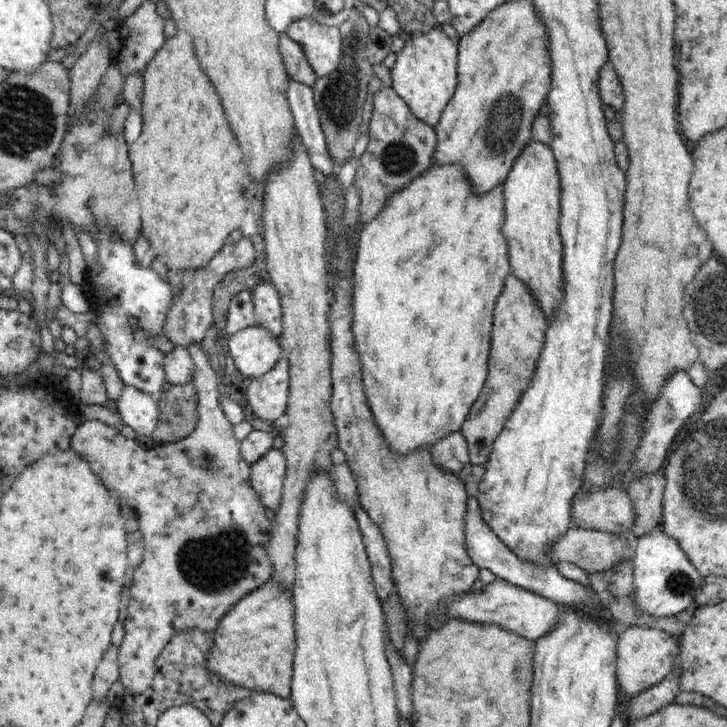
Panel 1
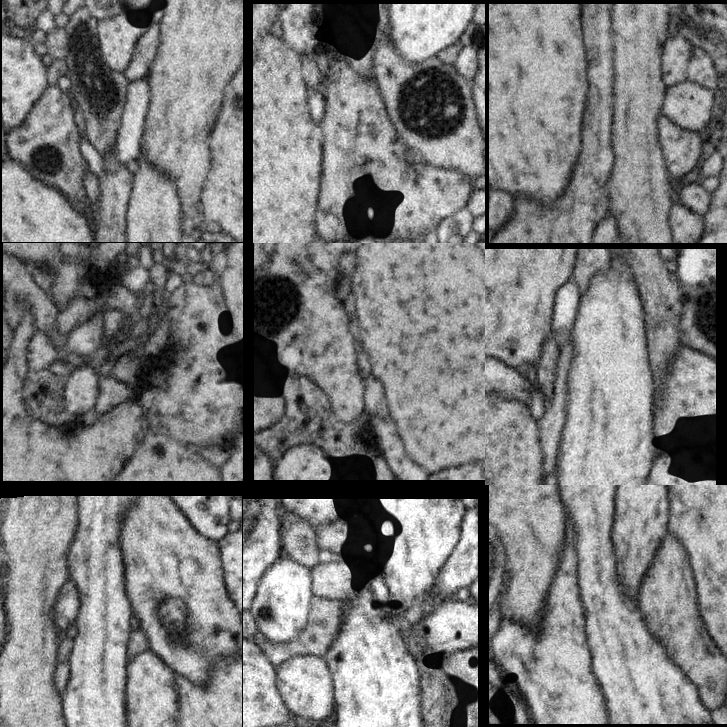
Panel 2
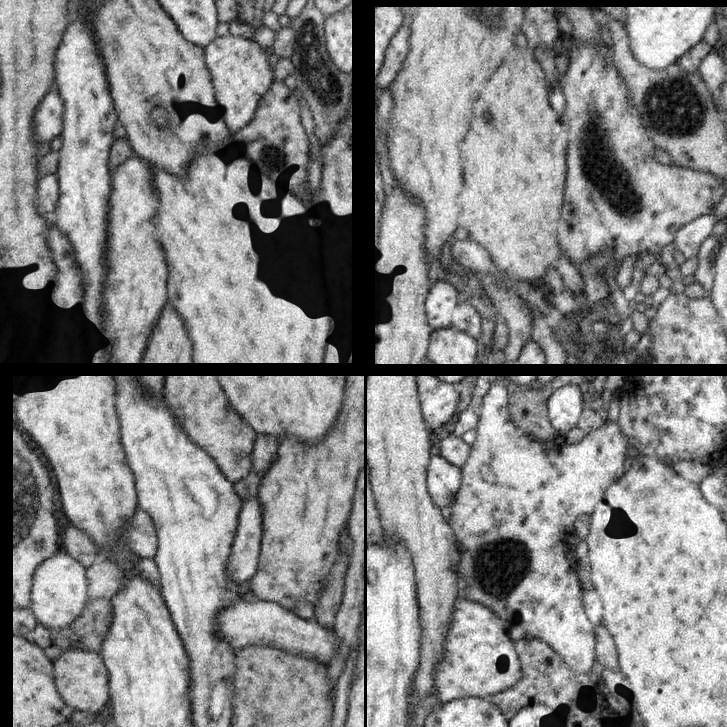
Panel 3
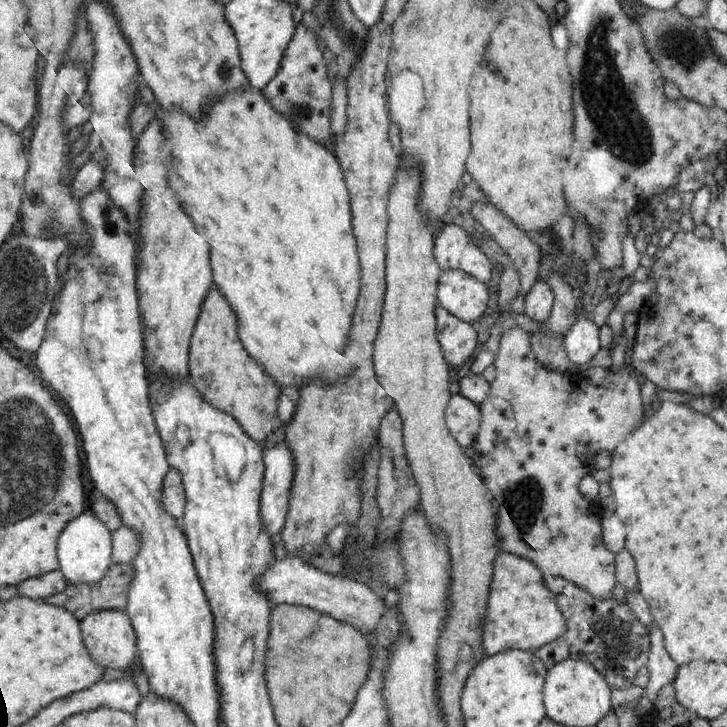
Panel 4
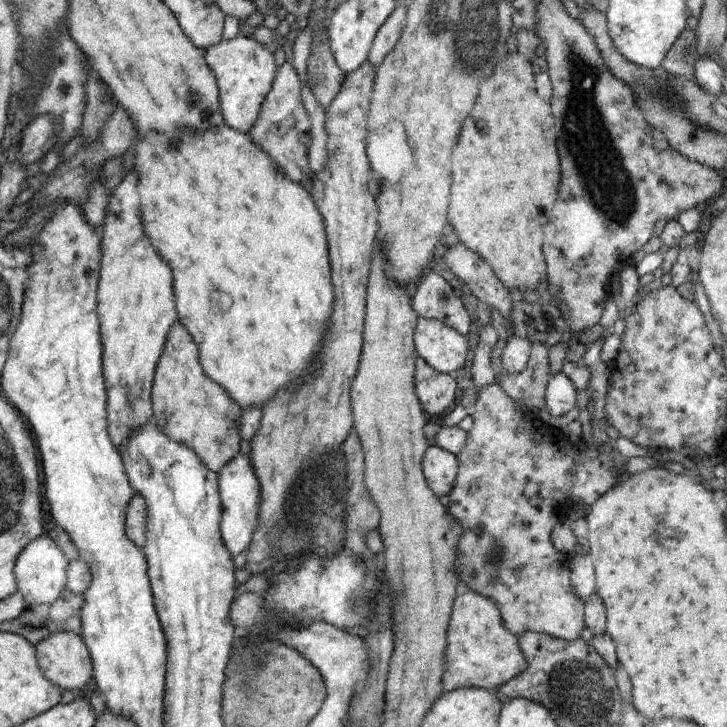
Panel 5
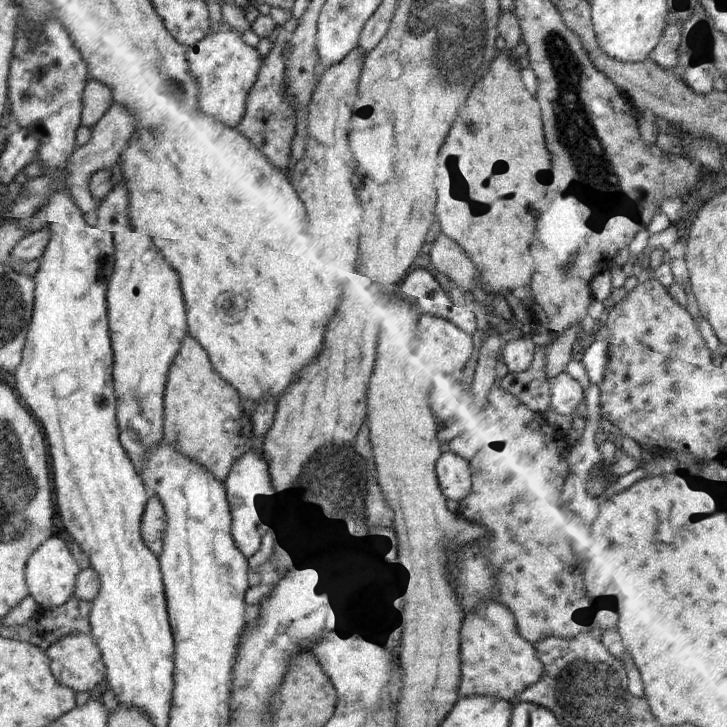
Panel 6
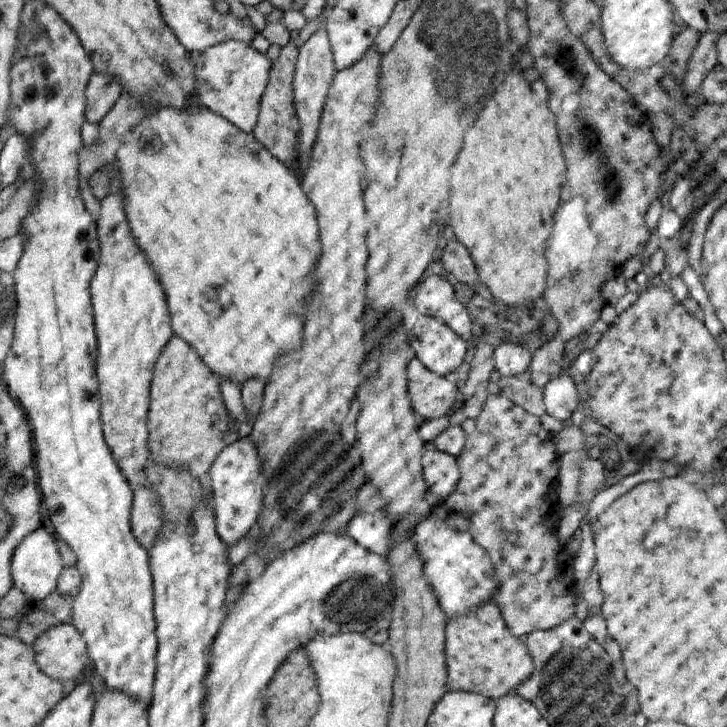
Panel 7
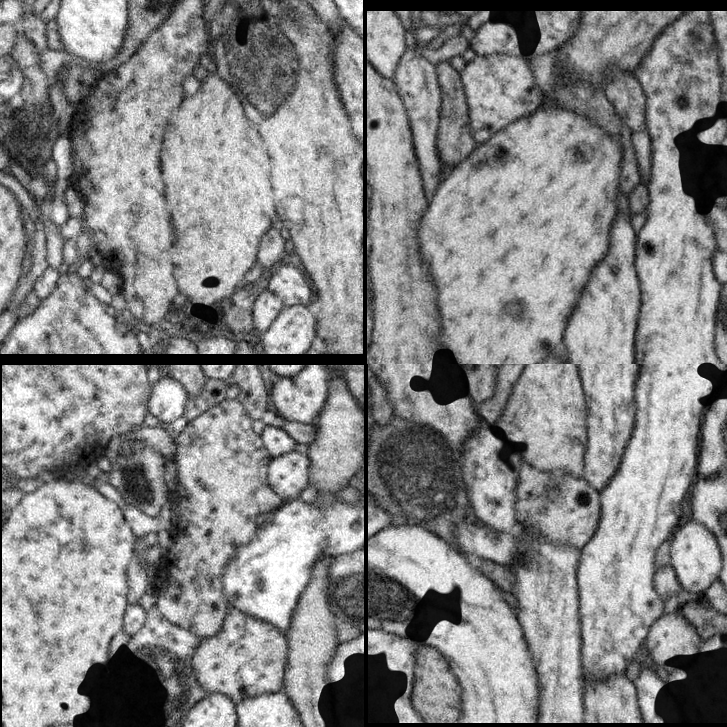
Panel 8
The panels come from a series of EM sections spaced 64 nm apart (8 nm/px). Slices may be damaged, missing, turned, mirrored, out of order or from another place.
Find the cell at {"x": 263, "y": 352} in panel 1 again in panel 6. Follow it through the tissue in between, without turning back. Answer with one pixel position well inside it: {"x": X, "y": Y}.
{"x": 442, "y": 343}

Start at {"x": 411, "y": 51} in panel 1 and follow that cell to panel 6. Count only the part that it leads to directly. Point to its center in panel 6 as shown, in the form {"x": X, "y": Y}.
{"x": 226, "y": 68}

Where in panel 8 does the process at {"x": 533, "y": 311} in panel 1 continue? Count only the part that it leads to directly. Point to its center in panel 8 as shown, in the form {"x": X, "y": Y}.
{"x": 543, "y": 420}

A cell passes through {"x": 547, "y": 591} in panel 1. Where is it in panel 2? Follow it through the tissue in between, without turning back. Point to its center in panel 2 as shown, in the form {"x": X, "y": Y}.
{"x": 463, "y": 568}

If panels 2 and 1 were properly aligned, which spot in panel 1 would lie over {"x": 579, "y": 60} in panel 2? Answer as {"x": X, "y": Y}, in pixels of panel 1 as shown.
{"x": 362, "y": 300}

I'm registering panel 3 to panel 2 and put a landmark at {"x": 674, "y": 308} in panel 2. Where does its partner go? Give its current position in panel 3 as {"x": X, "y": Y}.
{"x": 447, "y": 557}

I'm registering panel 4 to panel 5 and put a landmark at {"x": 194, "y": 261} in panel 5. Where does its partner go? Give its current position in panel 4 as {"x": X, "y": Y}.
{"x": 213, "y": 217}

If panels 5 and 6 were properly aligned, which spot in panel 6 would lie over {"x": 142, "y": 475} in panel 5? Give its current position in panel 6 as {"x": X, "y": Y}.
{"x": 155, "y": 481}

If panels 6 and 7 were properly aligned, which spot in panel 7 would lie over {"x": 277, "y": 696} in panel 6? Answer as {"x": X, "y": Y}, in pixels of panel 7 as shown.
{"x": 264, "y": 690}

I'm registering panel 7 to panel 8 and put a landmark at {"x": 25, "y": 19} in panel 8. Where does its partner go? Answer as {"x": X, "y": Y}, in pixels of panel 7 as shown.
{"x": 700, "y": 29}

